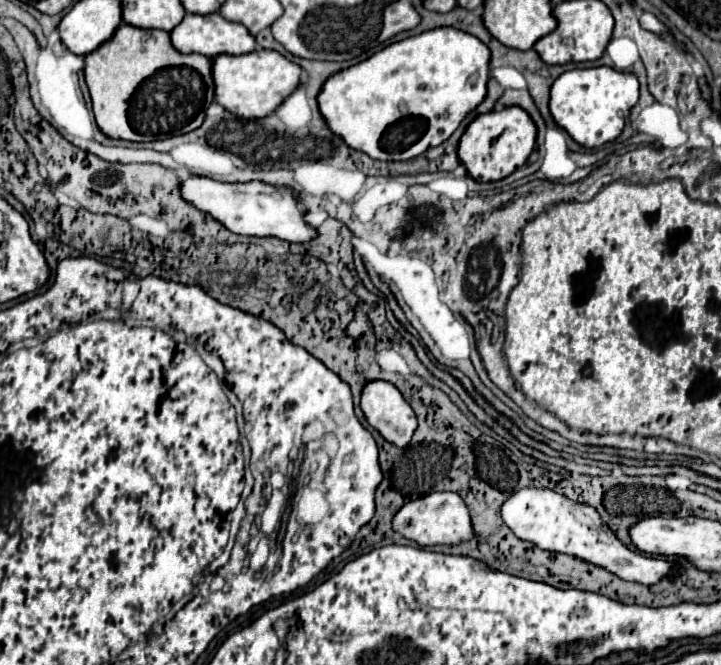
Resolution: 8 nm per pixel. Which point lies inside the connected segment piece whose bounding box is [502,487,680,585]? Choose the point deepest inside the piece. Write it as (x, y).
(551, 521)

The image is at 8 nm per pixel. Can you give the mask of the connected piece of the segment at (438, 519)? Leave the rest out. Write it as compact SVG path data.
M430 493L416 501L408 501L394 513L392 529L402 537L416 541L422 547L454 545L454 543L472 539L470 515L458 493Z

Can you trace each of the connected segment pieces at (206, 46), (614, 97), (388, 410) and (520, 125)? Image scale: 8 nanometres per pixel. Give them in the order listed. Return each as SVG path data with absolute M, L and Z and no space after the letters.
M188 13L184 17L184 21L180 21L180 25L176 25L176 29L172 29L170 39L172 39L172 47L176 51L180 51L180 53L200 53L200 55L206 55L210 59L216 57L216 55L222 55L222 53L228 53L228 55L250 53L256 45L254 37L248 33L248 29L244 25L226 21L218 13L210 13L210 15Z
M612 67L572 69L562 73L550 89L550 113L554 123L562 127L582 147L600 147L614 141L626 125L628 113L638 101L638 79Z
M382 379L364 383L360 409L364 411L366 421L378 429L386 441L402 449L410 443L410 437L418 425L416 415L392 383Z
M506 107L502 111L490 111L478 115L464 131L458 143L460 163L468 175L476 181L500 181L526 163L536 141L536 125L530 115L520 107Z

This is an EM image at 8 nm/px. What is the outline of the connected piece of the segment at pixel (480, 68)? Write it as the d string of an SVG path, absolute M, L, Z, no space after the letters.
M454 27L424 31L396 41L366 61L330 75L318 93L318 109L328 129L350 149L362 151L380 161L408 161L422 155L430 147L444 143L462 123L466 113L482 103L488 81L488 59L488 47L470 33Z

